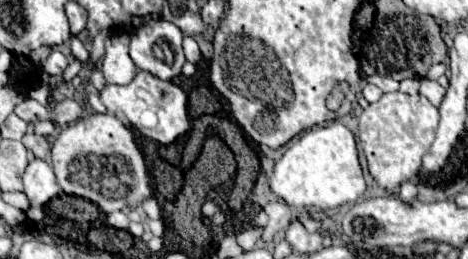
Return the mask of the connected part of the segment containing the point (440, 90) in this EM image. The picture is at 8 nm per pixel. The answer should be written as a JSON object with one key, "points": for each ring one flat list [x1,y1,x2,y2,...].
{"points":[[425,78,425,80,421,80,419,94,423,94,431,104,439,106,441,100,443,100,443,96,445,96,445,88,439,86,439,82,435,82,435,80,427,80,427,78]]}

